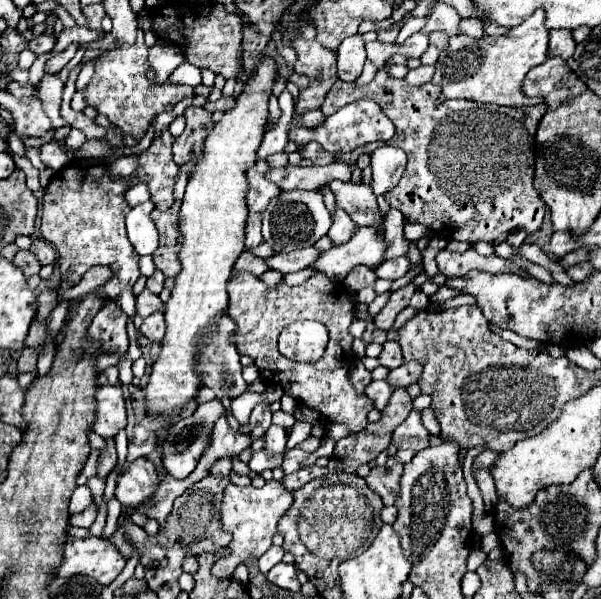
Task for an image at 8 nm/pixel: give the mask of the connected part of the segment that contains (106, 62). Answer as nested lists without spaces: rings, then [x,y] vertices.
[[[139,28],[135,44],[123,44],[97,60],[95,74],[85,88],[87,106],[93,106],[99,114],[107,116],[113,126],[121,128],[125,134],[131,134],[135,138],[143,138],[151,126],[151,120],[159,112],[171,110],[173,104],[179,100],[179,86],[149,82],[147,70],[151,66],[147,56],[149,48],[147,44],[143,44],[143,30]]]

